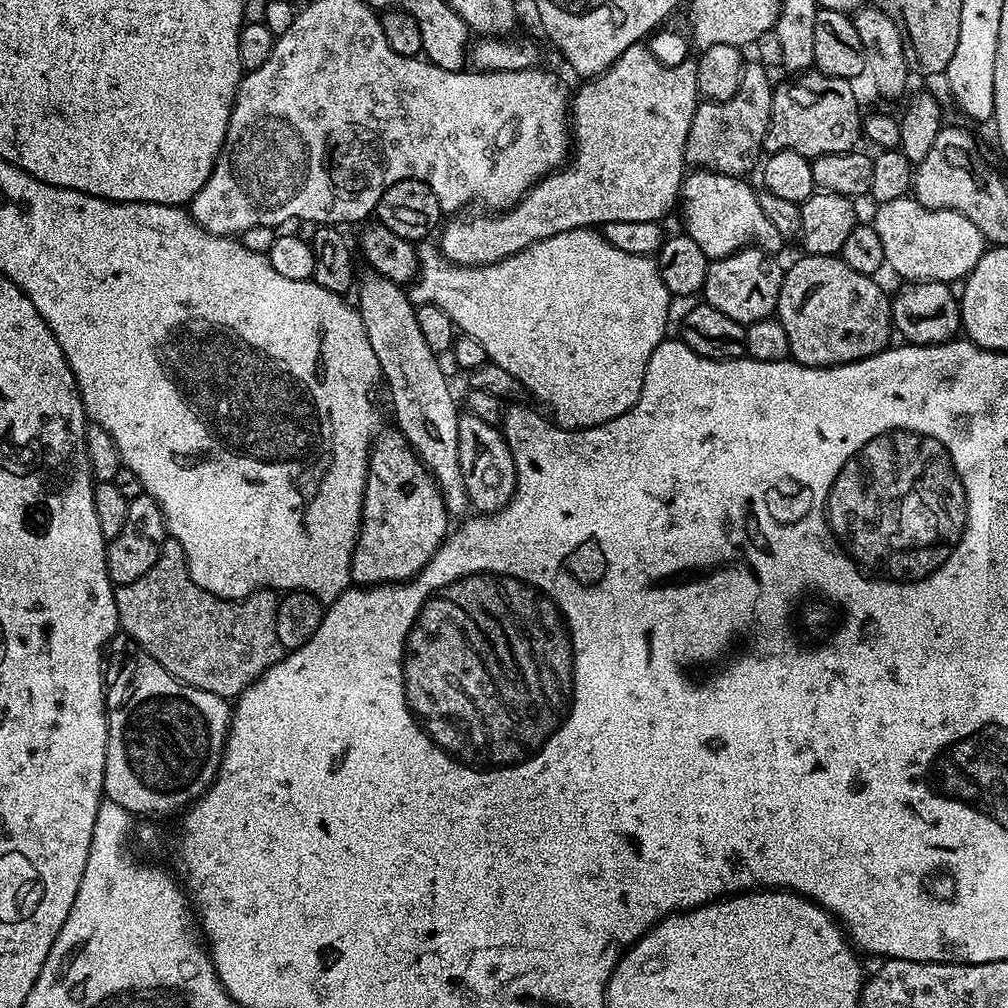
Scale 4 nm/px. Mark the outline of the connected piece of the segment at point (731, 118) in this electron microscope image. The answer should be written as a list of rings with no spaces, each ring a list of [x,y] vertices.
[[[759,62],[745,63],[744,73],[740,75],[738,90],[729,100],[710,100],[696,105],[696,113],[690,122],[690,134],[686,138],[684,159],[693,169],[721,172],[727,176],[747,177],[752,167],[759,165],[764,152],[764,139],[770,122],[772,109],[772,89],[774,80],[771,80],[769,69]]]

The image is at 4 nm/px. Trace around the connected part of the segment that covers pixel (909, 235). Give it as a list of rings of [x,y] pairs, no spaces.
[[[911,195],[903,196],[902,198],[894,198],[894,202],[886,202],[885,204],[879,205],[875,210],[877,211],[876,217],[871,217],[870,223],[874,231],[878,234],[878,239],[882,242],[885,265],[887,265],[889,269],[892,267],[893,270],[901,276],[901,281],[915,282],[918,280],[938,280],[947,282],[950,280],[964,280],[972,273],[974,266],[978,266],[978,262],[986,251],[986,241],[982,234],[982,230],[978,230],[978,226],[974,226],[974,222],[970,222],[970,218],[966,218],[954,210],[934,210],[933,208],[927,208],[919,204]]]

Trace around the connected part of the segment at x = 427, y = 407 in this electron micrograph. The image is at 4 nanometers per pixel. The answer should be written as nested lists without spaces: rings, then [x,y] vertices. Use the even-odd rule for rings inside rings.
[[[371,270],[365,271],[365,273],[364,281],[362,281],[362,276],[358,284],[358,292],[360,288],[360,304],[358,303],[358,311],[362,318],[362,322],[366,326],[366,338],[370,342],[370,347],[373,348],[374,354],[378,354],[378,366],[380,367],[383,383],[385,385],[388,383],[388,388],[392,391],[392,412],[396,415],[395,427],[404,435],[406,442],[416,451],[416,457],[424,463],[430,475],[436,480],[436,485],[440,488],[441,498],[444,500],[444,504],[448,508],[449,513],[456,514],[456,512],[469,511],[470,505],[468,502],[468,495],[466,494],[466,486],[464,485],[462,470],[458,462],[458,422],[460,421],[462,412],[461,409],[456,409],[456,400],[452,397],[452,388],[448,385],[448,376],[444,373],[443,366],[440,365],[441,357],[434,350],[430,350],[430,346],[426,343],[426,338],[422,338],[422,329],[418,327],[418,318],[416,317],[416,308],[412,301],[408,299],[407,291],[405,291],[401,285],[390,282],[381,276],[377,276],[376,273]]]

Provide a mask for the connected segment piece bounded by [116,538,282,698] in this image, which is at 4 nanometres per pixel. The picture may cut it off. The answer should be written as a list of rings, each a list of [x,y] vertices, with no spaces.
[[[165,539],[162,554],[142,578],[116,588],[116,605],[120,628],[141,652],[150,654],[174,678],[183,684],[218,694],[225,698],[241,696],[270,666],[280,661],[282,649],[278,642],[278,596],[275,591],[261,590],[243,600],[223,600],[198,586],[190,578],[184,551],[177,540]]]

